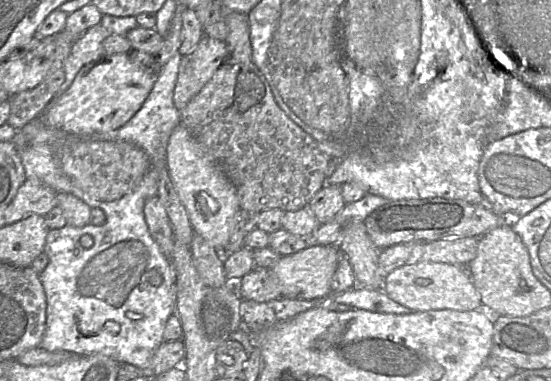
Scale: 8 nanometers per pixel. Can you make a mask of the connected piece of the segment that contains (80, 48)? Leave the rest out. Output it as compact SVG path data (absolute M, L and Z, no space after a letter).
M99 23L85 31L72 45L71 51L63 65L66 79L61 91L71 86L83 66L106 55L103 42L109 35L109 31Z

